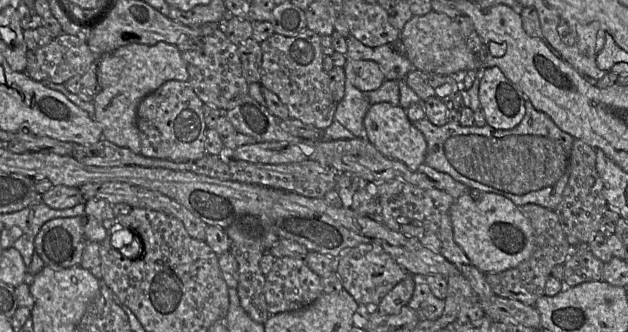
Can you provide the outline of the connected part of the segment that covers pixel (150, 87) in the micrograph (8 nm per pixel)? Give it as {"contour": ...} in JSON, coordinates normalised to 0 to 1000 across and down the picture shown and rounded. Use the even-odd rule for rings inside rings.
{"contour":[[[253,127],[247,136],[207,133],[156,172],[161,274],[150,292],[151,364],[162,392],[162,419],[225,461],[225,425],[217,373],[221,310],[266,244],[298,244],[301,220],[288,157],[279,136]]]}

